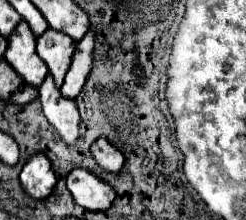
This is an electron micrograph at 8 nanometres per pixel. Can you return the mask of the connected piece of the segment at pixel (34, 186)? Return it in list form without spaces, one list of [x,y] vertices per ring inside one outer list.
[[[34,153],[24,165],[24,169],[20,173],[20,181],[22,181],[24,191],[30,197],[34,197],[34,199],[48,197],[56,185],[56,175],[52,171],[50,159],[42,153]]]

